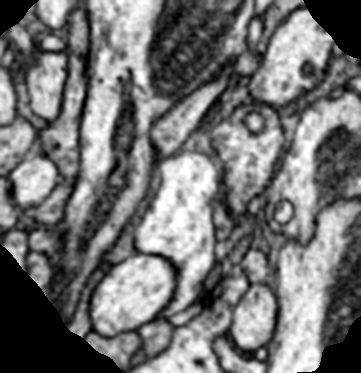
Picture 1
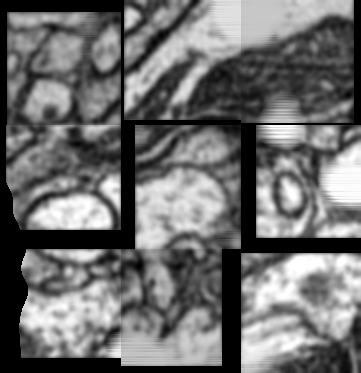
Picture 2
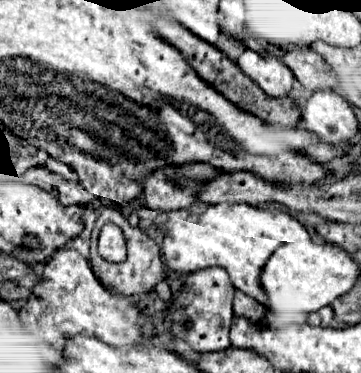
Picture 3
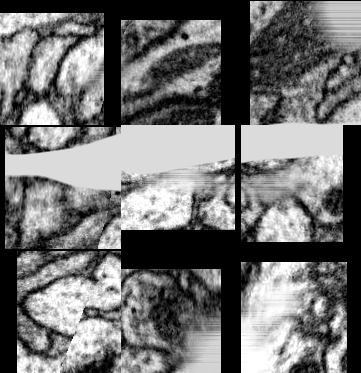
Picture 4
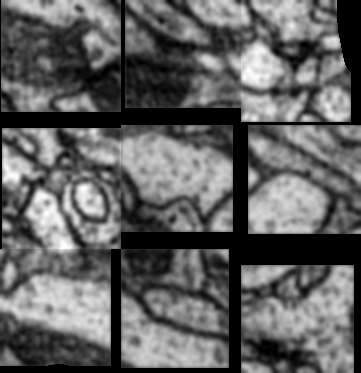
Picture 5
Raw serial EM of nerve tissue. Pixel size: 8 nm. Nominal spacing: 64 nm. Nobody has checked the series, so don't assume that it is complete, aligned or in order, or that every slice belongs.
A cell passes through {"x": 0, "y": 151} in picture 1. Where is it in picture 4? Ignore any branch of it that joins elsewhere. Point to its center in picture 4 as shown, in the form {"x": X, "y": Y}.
{"x": 45, "y": 60}

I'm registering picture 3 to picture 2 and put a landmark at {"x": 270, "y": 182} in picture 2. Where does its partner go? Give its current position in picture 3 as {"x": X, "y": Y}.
{"x": 126, "y": 233}

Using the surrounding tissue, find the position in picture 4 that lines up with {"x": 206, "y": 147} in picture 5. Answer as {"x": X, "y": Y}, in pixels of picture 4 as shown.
{"x": 121, "y": 196}

